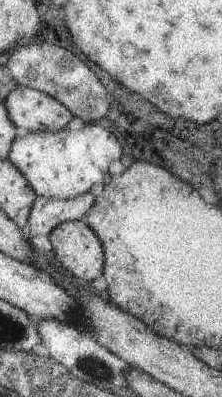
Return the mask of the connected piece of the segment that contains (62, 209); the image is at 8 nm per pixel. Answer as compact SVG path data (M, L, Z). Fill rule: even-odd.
M89 191L67 199L35 195L27 218L29 234L46 236L62 221L78 220L88 213L92 201L93 195Z

